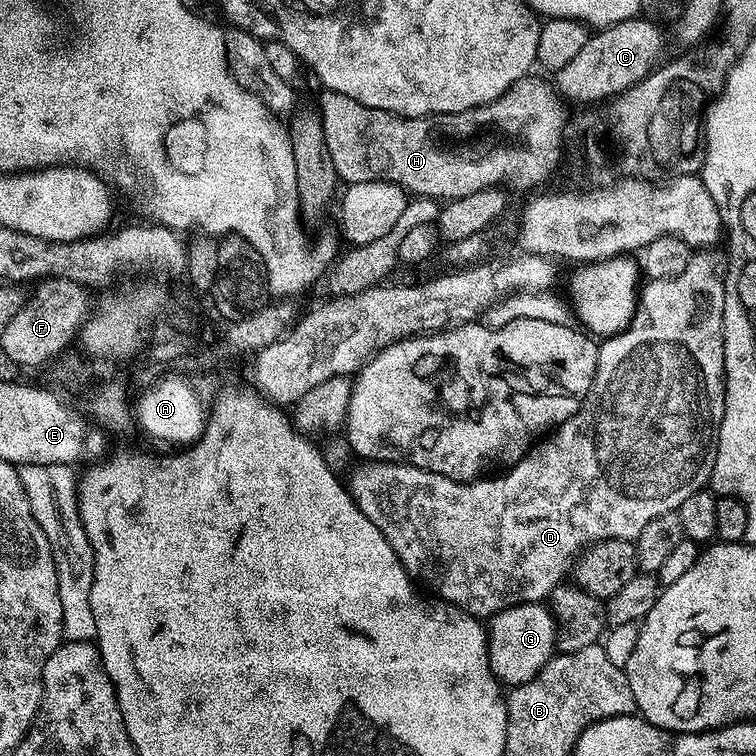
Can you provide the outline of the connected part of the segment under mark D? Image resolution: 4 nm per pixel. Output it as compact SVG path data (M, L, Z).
M613 336L607 337L599 345L598 366L592 379L592 385L588 391L588 397L584 399L578 411L570 419L565 420L551 434L545 435L535 446L528 449L528 455L523 456L519 462L511 465L507 469L505 476L496 476L493 480L477 478L467 482L452 480L448 476L443 476L437 472L431 472L425 468L419 468L407 462L397 462L394 460L370 460L360 462L352 472L352 484L350 480L350 491L352 500L378 526L382 538L390 542L394 554L402 562L402 566L412 577L413 581L425 584L429 588L429 593L435 594L439 599L445 600L448 604L456 604L460 608L465 608L469 614L477 618L491 618L496 613L509 608L515 604L535 604L547 598L553 590L569 575L570 569L581 551L599 540L631 540L635 541L638 534L642 534L642 526L658 514L675 512L686 502L690 494L701 491L712 479L712 467L716 457L716 434L718 431L717 421L714 419L714 410L706 410L706 400L702 394L700 380L692 368L682 368L682 376L676 376L676 386L672 388L664 386L664 390L674 390L676 392L652 392L656 396L602 396L602 386L618 366L618 362L626 356L622 354L628 344L618 344L616 348Z

